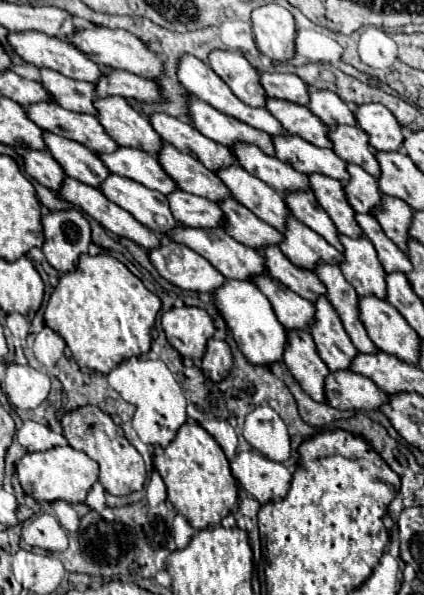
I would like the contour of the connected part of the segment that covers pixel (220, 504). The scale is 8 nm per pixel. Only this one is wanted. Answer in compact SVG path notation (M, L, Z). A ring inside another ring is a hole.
M185 422L175 440L155 454L153 466L167 486L167 500L195 530L219 524L237 502L237 480L229 470L229 462L221 446L197 422Z

